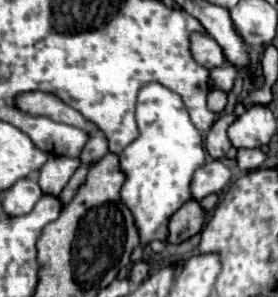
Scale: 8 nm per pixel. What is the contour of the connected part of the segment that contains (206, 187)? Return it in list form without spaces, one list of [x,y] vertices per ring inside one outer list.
[[[211,160],[199,166],[191,180],[191,198],[201,202],[209,194],[219,194],[227,186],[229,178],[231,170],[219,160]]]

